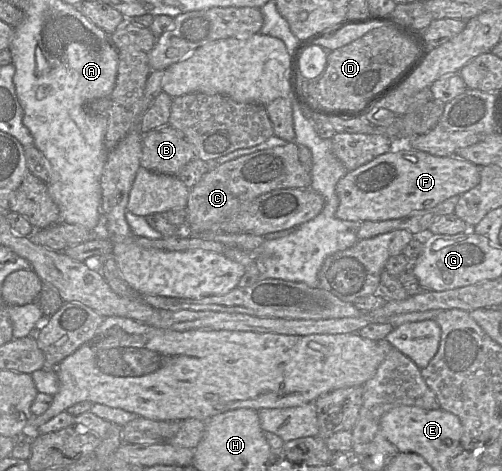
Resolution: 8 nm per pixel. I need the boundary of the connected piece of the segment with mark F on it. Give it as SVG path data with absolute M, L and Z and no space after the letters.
M397 144L393 148L372 161L348 171L336 186L339 204L336 210L337 218L345 221L383 221L404 218L416 212L429 210L455 195L461 195L477 186L480 182L478 165L455 156L434 156L427 152L414 150L408 145Z

